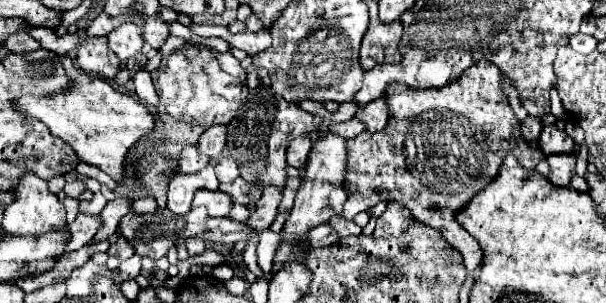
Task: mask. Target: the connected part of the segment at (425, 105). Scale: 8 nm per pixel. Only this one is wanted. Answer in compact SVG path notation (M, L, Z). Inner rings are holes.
M481 59L459 79L441 89L413 91L407 85L389 83L385 91L391 109L389 125L381 133L371 135L371 143L361 151L359 145L363 143L359 143L359 139L357 143L353 143L353 139L349 141L345 187L351 191L351 197L343 205L343 215L355 217L377 203L403 201L412 215L441 231L443 237L463 253L465 267L473 273L483 257L481 247L457 223L455 211L463 207L459 203L469 201L469 195L483 189L481 179L471 181L471 177L481 177L481 167L487 167L487 185L497 175L505 157L503 119L513 119L513 109L503 95L501 77L503 73L497 65Z

